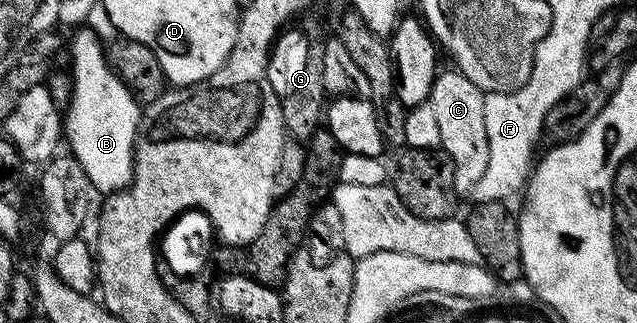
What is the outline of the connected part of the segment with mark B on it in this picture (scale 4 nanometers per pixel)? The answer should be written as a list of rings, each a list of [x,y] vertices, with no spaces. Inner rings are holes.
[[[78,30],[77,36],[71,39],[71,51],[73,47],[73,97],[63,115],[63,139],[73,158],[87,173],[91,185],[98,192],[112,193],[122,191],[133,181],[133,147],[137,144],[137,127],[141,124],[142,108],[139,106],[133,94],[117,76],[113,66],[108,61],[106,48],[101,47],[101,39],[93,31]]]

